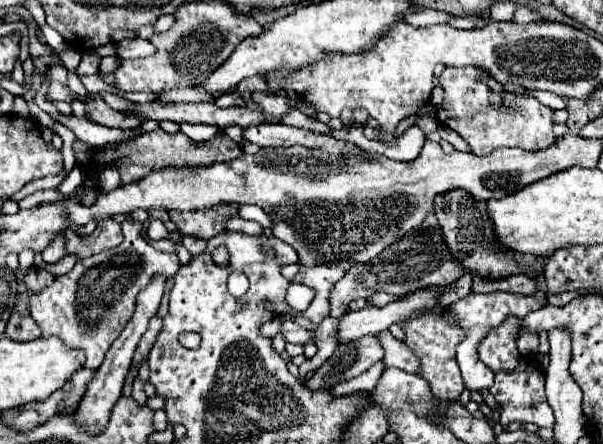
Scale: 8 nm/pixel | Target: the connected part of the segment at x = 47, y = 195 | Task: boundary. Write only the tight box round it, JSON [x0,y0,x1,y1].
[18,191,60,209]

